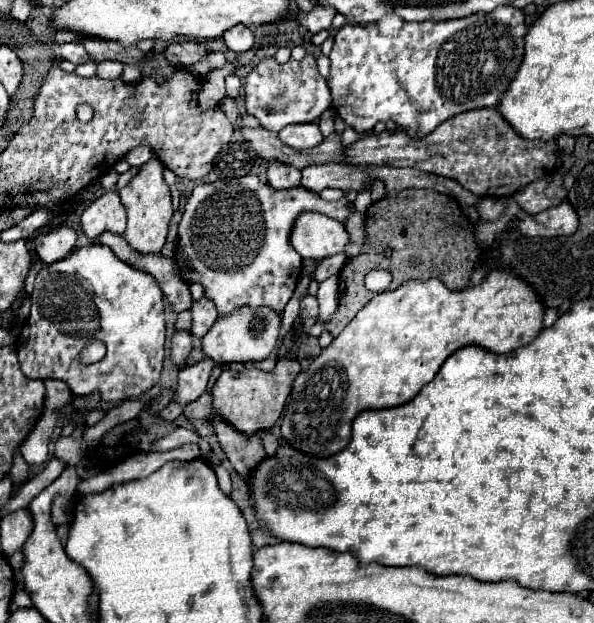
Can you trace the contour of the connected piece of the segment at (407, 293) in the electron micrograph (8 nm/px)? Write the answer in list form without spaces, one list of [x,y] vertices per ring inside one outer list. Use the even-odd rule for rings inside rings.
[[[505,268],[489,270],[481,284],[463,290],[449,290],[441,280],[433,278],[429,282],[411,280],[393,292],[381,292],[361,308],[347,328],[333,338],[317,358],[313,358],[311,366],[303,374],[297,376],[285,406],[281,436],[301,452],[315,454],[319,458],[337,454],[349,444],[351,422],[361,410],[393,408],[413,400],[419,390],[435,378],[441,364],[463,346],[477,344],[495,354],[509,354],[533,342],[543,328],[543,316],[545,306],[541,306],[535,288]]]

